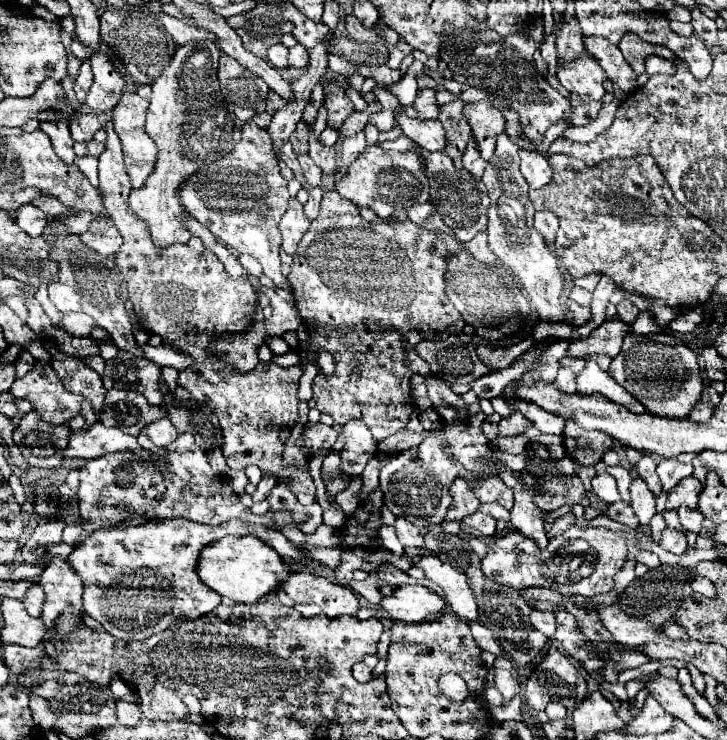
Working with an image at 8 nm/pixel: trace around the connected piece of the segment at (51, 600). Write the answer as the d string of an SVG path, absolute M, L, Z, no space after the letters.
M54 557L50 565L40 575L40 587L46 593L46 603L42 611L42 621L48 629L54 627L56 617L64 611L66 605L72 605L76 615L82 613L82 583L70 563L60 557Z

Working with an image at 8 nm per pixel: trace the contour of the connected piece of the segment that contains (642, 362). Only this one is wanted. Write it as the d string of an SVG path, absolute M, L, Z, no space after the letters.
M658 333L658 335L626 335L622 343L622 351L612 359L612 377L618 379L618 383L636 395L642 405L652 407L658 415L688 415L696 401L700 399L700 393L704 389L704 375L698 369L698 359L692 349L688 349L684 343L680 343L674 335Z

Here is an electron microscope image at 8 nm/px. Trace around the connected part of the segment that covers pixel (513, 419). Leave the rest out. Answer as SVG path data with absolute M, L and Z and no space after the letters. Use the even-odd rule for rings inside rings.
M514 413L514 415L510 415L508 419L502 419L502 421L500 421L500 425L498 425L498 435L500 435L500 437L502 437L502 435L520 435L520 433L524 433L524 429L526 429L528 423L530 423L530 421L524 419L520 413Z

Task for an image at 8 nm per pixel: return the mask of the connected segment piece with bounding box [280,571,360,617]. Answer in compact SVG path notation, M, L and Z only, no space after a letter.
M294 571L292 575L288 575L286 583L282 583L280 589L286 591L296 603L322 605L326 617L356 615L356 611L360 609L360 603L350 587L314 577L306 571Z

